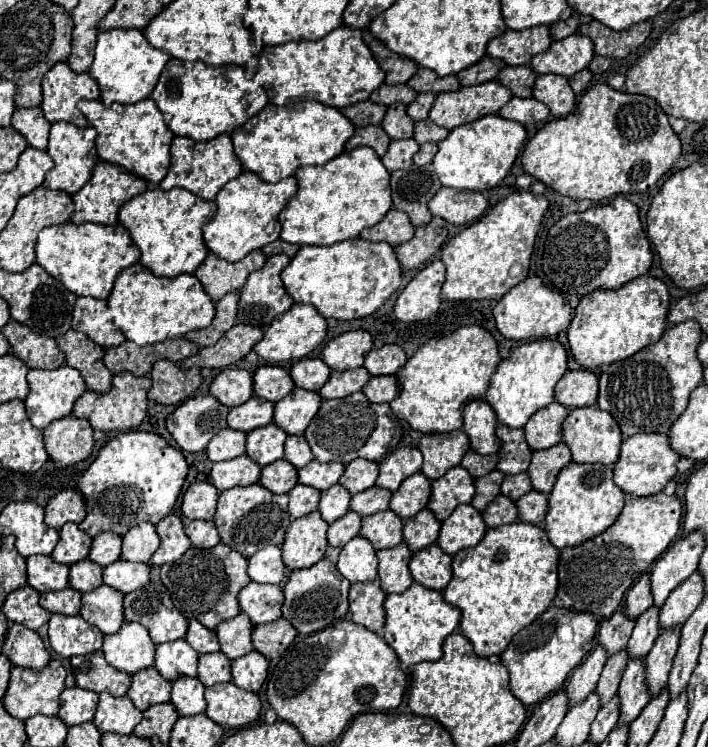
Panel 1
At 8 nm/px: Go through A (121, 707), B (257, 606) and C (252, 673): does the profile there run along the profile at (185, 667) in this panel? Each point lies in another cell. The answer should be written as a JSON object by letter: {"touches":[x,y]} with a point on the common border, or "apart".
{"A":"apart","B":"apart","C":"apart"}

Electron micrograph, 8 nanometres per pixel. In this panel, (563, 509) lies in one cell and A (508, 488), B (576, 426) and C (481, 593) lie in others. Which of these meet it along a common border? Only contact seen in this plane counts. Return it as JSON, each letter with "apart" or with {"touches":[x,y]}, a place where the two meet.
{"A":"apart","B":{"touches":[592,463]},"C":{"touches":[549,539]}}

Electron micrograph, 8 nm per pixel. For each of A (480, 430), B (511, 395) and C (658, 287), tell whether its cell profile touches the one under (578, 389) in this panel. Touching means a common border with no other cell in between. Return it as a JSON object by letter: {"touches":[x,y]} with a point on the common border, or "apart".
{"A":"apart","B":{"touches":[556,383]},"C":{"touches":[588,369]}}

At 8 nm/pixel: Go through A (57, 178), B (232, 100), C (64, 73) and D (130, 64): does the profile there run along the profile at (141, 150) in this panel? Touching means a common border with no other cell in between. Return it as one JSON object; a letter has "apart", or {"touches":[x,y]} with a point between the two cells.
{"A":{"touches":[95,140]},"B":{"touches":[163,116]},"C":{"touches":[80,111]},"D":{"touches":[122,103]}}

